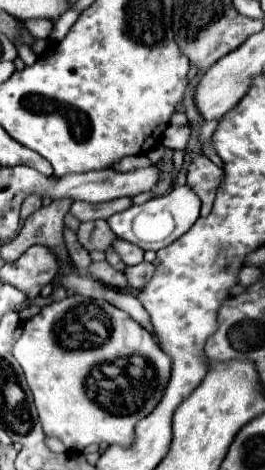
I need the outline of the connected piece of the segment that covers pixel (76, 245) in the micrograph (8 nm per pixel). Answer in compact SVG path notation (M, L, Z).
M65 229L65 243L71 255L71 263L75 269L87 269L91 263L91 257L87 253L87 249L81 247L81 243L77 241L77 235L71 229Z

